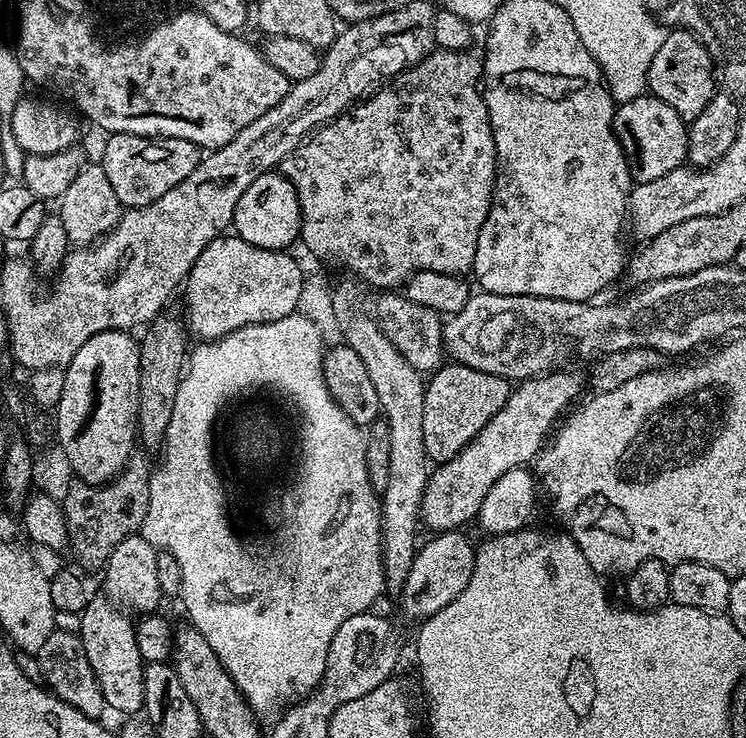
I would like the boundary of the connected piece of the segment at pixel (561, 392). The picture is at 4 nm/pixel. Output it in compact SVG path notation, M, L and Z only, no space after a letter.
M553 370L519 381L509 391L502 410L498 410L498 414L482 426L470 443L457 456L431 469L422 503L422 524L429 528L429 533L460 530L467 520L475 521L479 507L494 482L508 470L528 466L535 461L546 443L546 437L557 421L573 407L572 399L580 392L579 378L568 371Z

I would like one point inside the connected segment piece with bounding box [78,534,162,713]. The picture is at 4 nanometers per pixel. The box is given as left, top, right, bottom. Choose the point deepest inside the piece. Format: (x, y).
(108, 635)

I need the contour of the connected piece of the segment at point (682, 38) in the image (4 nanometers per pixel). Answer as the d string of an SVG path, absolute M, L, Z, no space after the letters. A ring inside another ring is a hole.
M686 28L669 31L658 54L654 54L654 62L650 62L648 92L666 102L666 106L678 110L685 122L690 122L706 110L706 102L710 102L717 88L716 77L712 75L712 59L706 46L702 46L698 37Z

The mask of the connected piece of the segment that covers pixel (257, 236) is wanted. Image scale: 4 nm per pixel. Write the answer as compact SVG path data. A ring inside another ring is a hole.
M276 170L262 174L250 182L246 194L238 198L236 212L232 215L235 235L259 248L273 250L291 249L291 244L297 243L301 223L300 203L294 186Z

